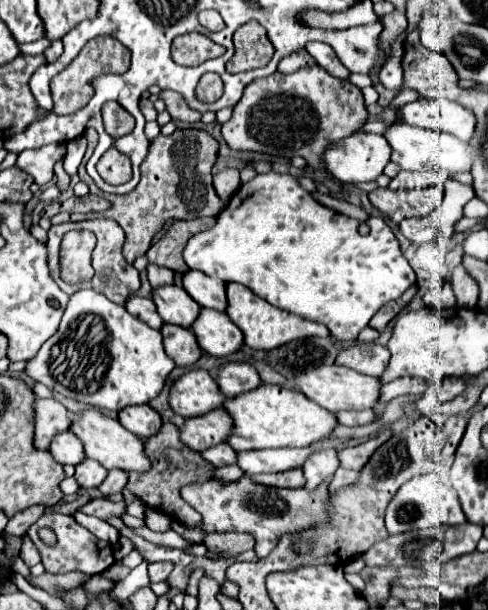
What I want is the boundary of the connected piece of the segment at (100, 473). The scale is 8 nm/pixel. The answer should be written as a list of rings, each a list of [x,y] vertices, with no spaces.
[[[82,460],[82,464],[76,464],[76,472],[74,478],[78,480],[78,484],[82,488],[98,488],[98,484],[106,478],[106,468],[102,468],[102,464],[98,464],[96,460]]]

